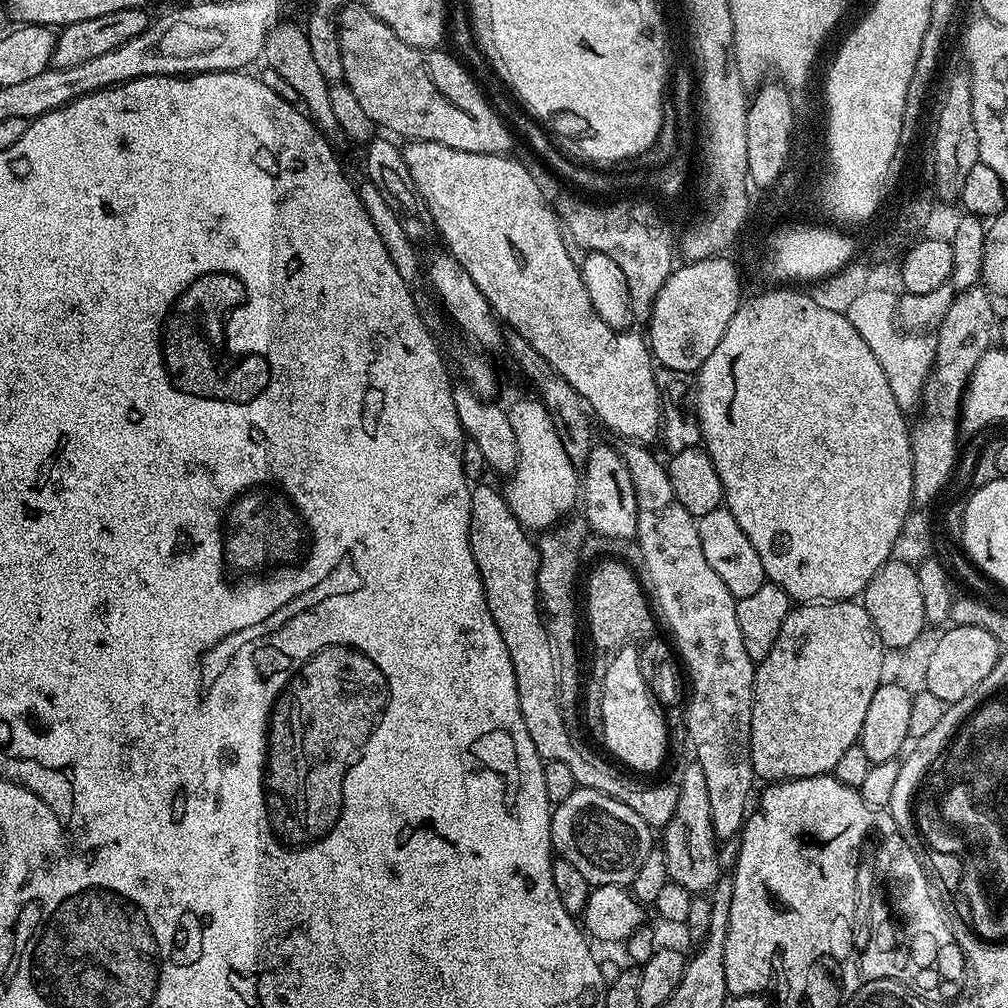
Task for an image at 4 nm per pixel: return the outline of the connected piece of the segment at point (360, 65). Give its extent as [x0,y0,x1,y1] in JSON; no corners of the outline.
[336,2,514,154]

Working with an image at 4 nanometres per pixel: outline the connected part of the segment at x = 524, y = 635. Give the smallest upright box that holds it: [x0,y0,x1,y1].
[470,482,679,830]

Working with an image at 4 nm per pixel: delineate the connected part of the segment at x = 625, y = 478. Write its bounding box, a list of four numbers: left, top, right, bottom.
[582,443,638,541]

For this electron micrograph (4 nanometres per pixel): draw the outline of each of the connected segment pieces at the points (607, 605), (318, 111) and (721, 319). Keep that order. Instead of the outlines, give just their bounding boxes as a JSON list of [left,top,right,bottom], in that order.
[[586,560,658,652],[263,22,340,138],[646,254,742,374]]

